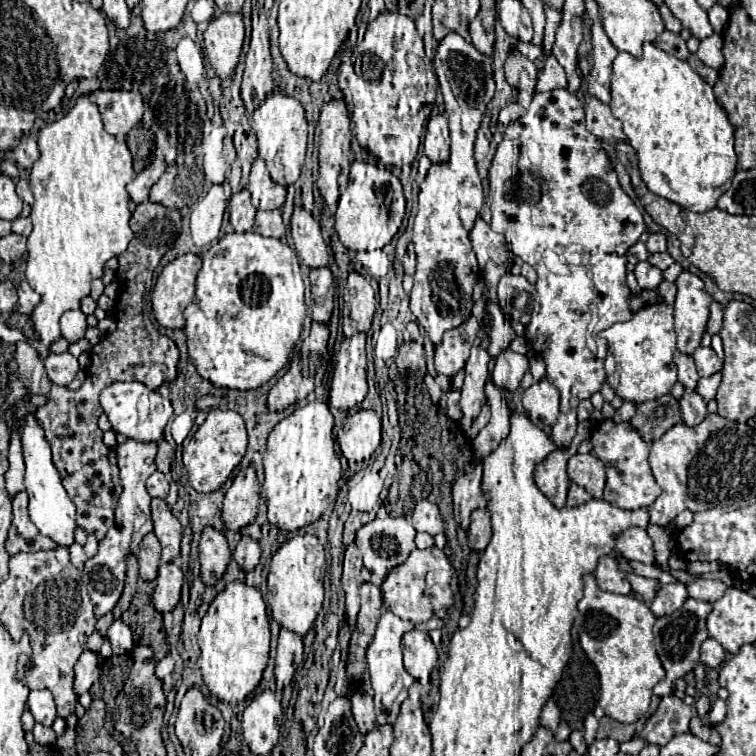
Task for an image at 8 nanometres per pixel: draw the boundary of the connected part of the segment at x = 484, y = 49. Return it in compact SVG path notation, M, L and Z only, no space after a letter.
M474 18L474 20L470 22L470 36L472 36L472 44L474 44L482 54L486 54L486 56L492 54L492 42L490 42L486 30L482 28L480 18Z

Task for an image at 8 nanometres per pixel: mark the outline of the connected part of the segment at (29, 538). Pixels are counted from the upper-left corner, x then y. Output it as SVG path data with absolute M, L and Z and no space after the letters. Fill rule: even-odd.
M20 492L14 500L14 518L8 530L6 538L6 550L8 554L18 552L38 552L38 550L56 550L58 544L54 544L48 536L42 536L40 530L30 522L28 518L28 498L24 492Z

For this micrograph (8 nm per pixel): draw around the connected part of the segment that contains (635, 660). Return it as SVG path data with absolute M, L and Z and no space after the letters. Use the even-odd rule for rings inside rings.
M592 574L584 576L584 596L578 602L574 628L580 636L580 646L596 666L600 676L600 706L606 716L622 724L638 722L650 706L652 688L664 678L664 668L656 654L652 624L656 616L636 596L616 596L596 586Z

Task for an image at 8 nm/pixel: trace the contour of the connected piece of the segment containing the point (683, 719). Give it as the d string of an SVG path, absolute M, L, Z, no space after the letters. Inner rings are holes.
M666 696L662 698L658 710L650 716L644 730L638 736L642 736L650 744L664 746L672 736L690 732L688 730L690 718L692 718L692 708L688 704L684 704L676 696Z

